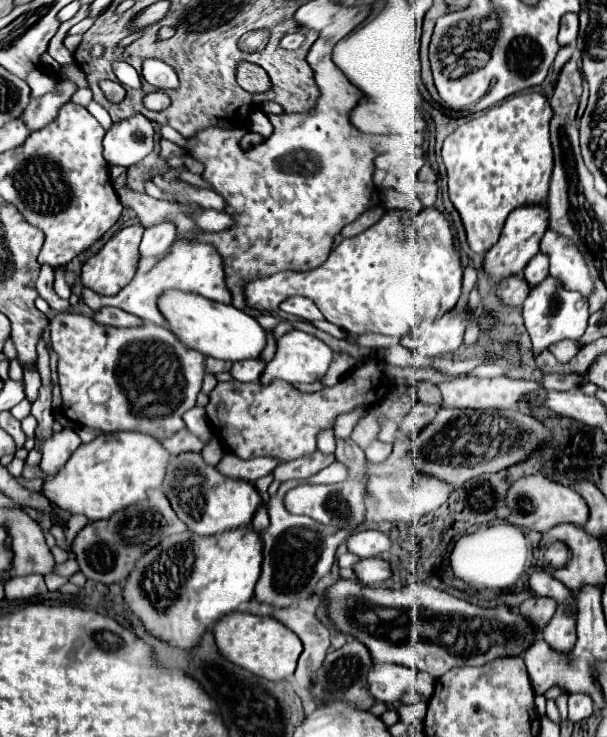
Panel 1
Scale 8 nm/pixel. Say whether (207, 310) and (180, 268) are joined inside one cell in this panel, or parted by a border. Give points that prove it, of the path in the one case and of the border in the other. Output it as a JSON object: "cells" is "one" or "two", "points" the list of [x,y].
{"cells":"two","points":[[167,327],[167,321],[164,319],[163,313],[159,308],[159,298],[169,290],[198,293],[198,295],[207,297],[212,301],[231,304]]}

